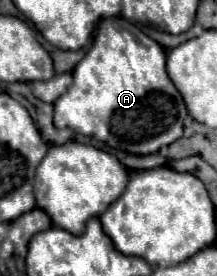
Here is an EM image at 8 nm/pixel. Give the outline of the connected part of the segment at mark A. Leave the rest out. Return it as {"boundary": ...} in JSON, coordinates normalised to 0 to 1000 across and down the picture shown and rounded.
{"boundary":[[[562,58],[479,65],[424,174],[350,232],[341,297],[249,370],[249,457],[433,493],[590,558],[700,558],[839,493],[866,399],[765,268],[756,174]]]}

